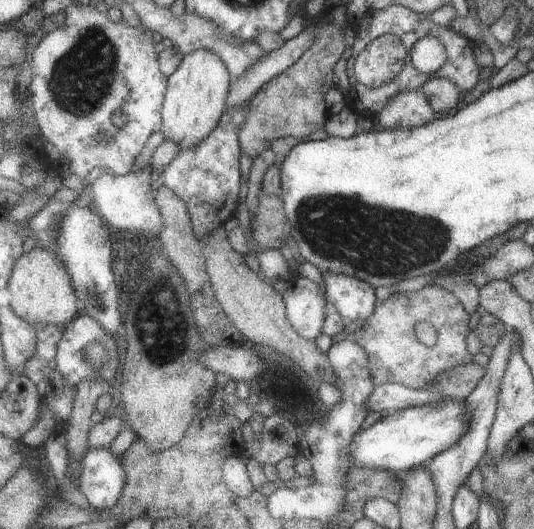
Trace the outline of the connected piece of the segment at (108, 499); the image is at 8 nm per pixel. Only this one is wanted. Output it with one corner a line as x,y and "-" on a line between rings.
91,448
84,458
78,488
96,510
110,510
122,499
126,470
122,457
112,448

